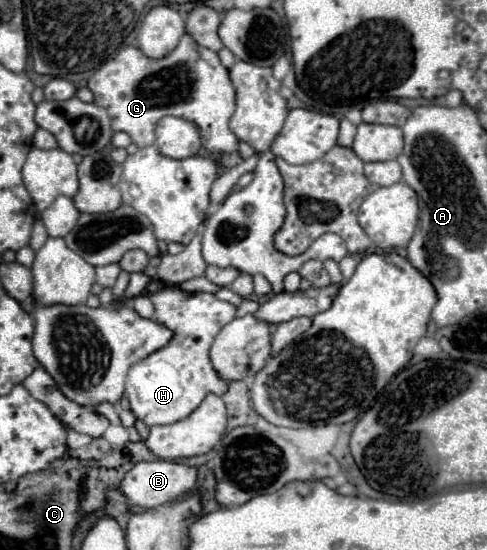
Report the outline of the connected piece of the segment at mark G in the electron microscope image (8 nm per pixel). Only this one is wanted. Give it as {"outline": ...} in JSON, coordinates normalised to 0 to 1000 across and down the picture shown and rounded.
{"outline":[[[292,31],[273,56],[263,64],[248,85],[234,96],[232,105],[220,107],[211,118],[191,133],[191,140],[183,144],[183,162],[195,173],[195,187],[203,195],[216,195],[224,213],[228,213],[228,231],[232,238],[253,238],[261,242],[273,260],[281,267],[302,267],[318,260],[318,227],[331,213],[339,209],[355,209],[355,213],[372,213],[388,224],[396,224],[417,253],[417,267],[433,278],[483,278],[491,271],[491,253],[483,249],[483,242],[470,235],[470,216],[483,202],[483,162],[478,151],[470,144],[470,129],[466,122],[458,122],[458,115],[450,111],[450,100],[433,89],[409,85],[400,78],[400,71],[392,64],[376,64],[363,89],[355,96],[347,96],[335,107],[306,107],[294,100],[294,93],[285,89],[285,49],[294,42]]]}

